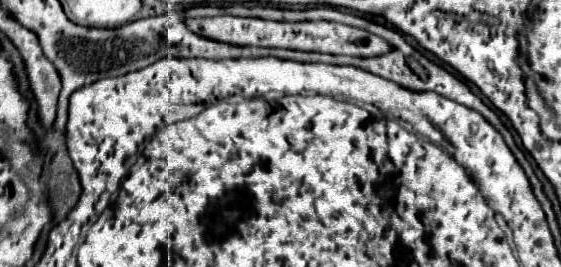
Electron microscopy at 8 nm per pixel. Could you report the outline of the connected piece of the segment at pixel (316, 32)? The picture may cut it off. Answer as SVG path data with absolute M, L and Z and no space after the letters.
M216 16L216 18L188 18L186 26L190 32L216 40L226 42L232 46L260 46L260 48L290 48L290 50L306 50L306 52L324 52L324 54L344 54L344 56L358 56L358 58L370 58L370 56L382 56L392 50L392 44L388 44L384 38L336 24L336 22L324 22L324 20L308 20L308 22L276 22L276 20L262 20L262 18L238 18L238 16Z

